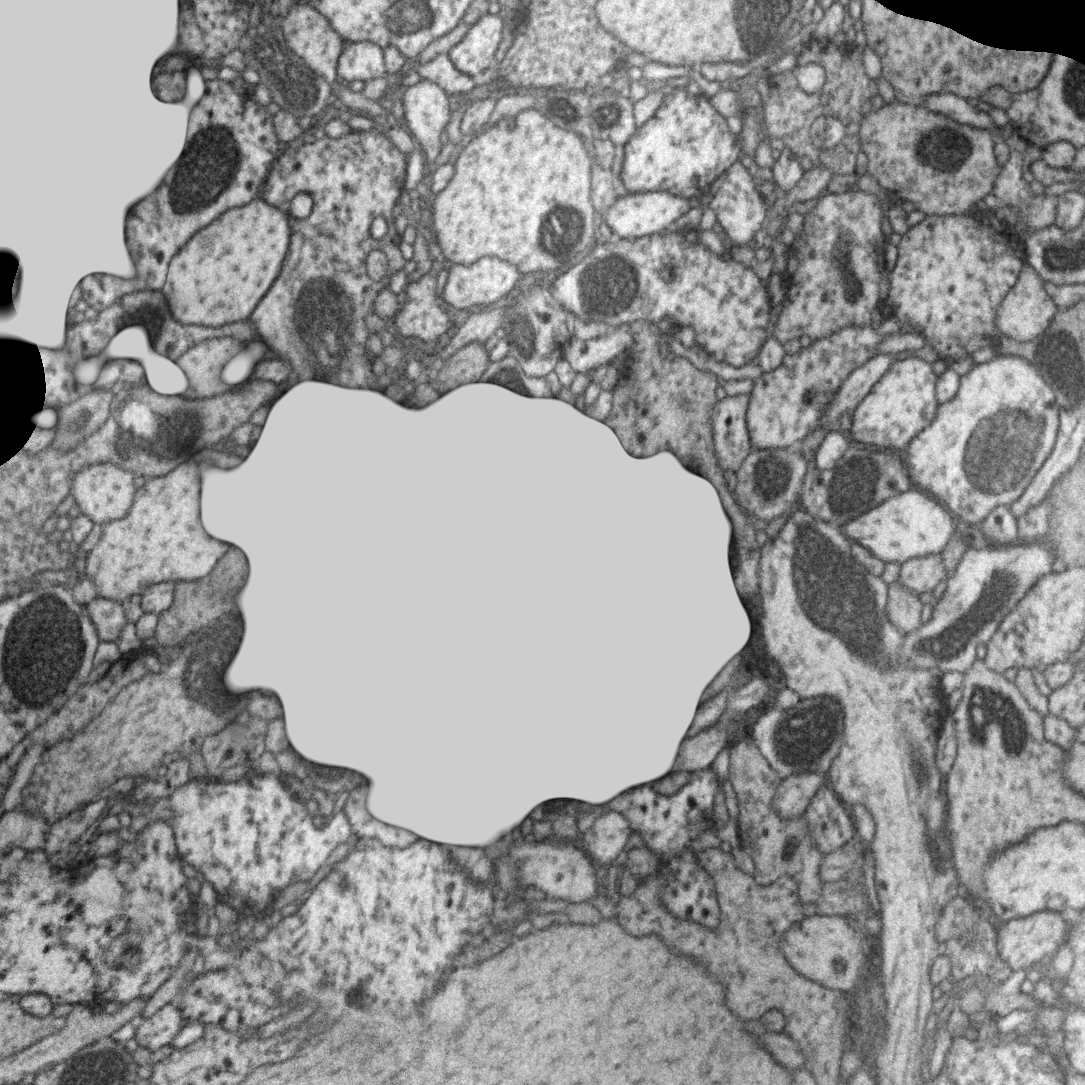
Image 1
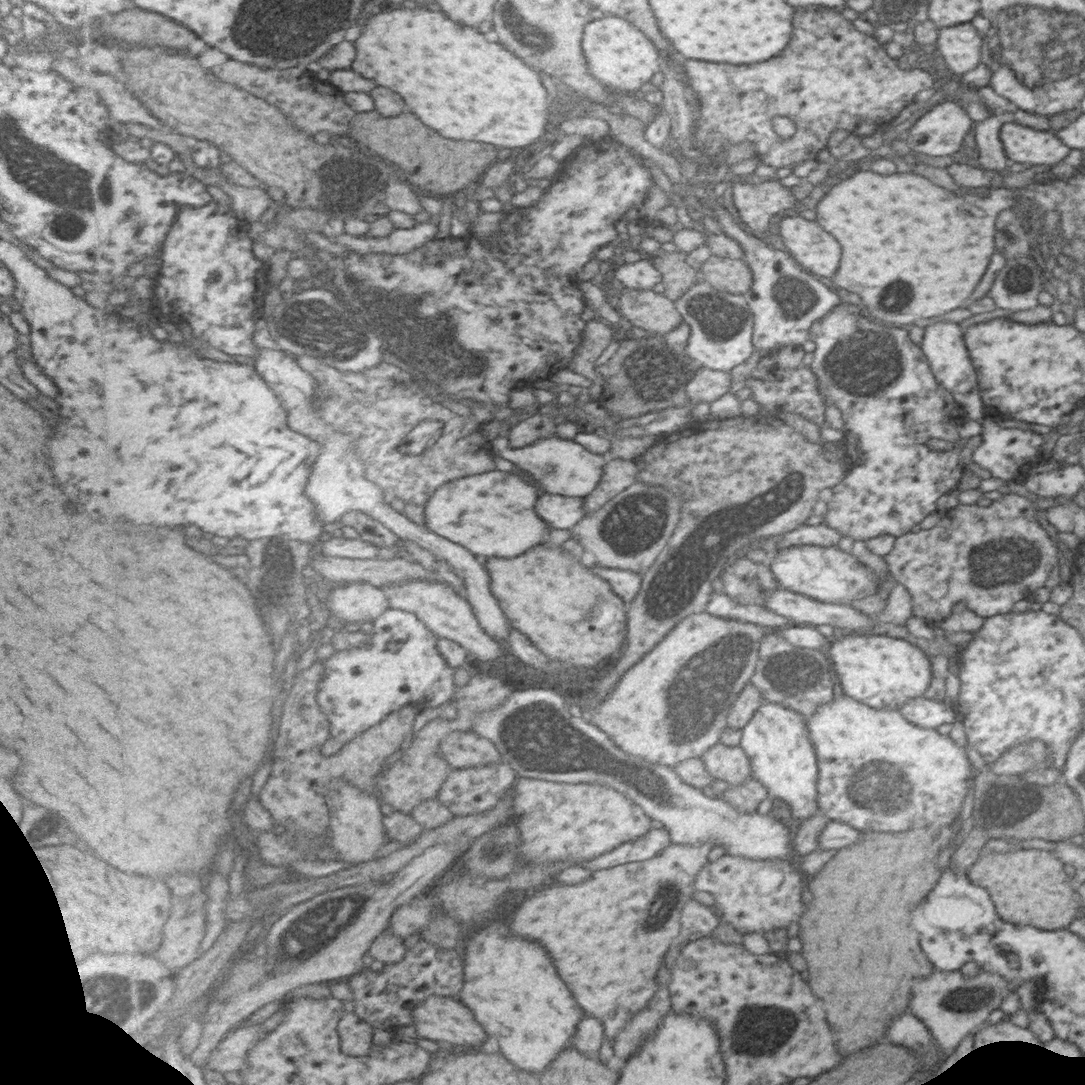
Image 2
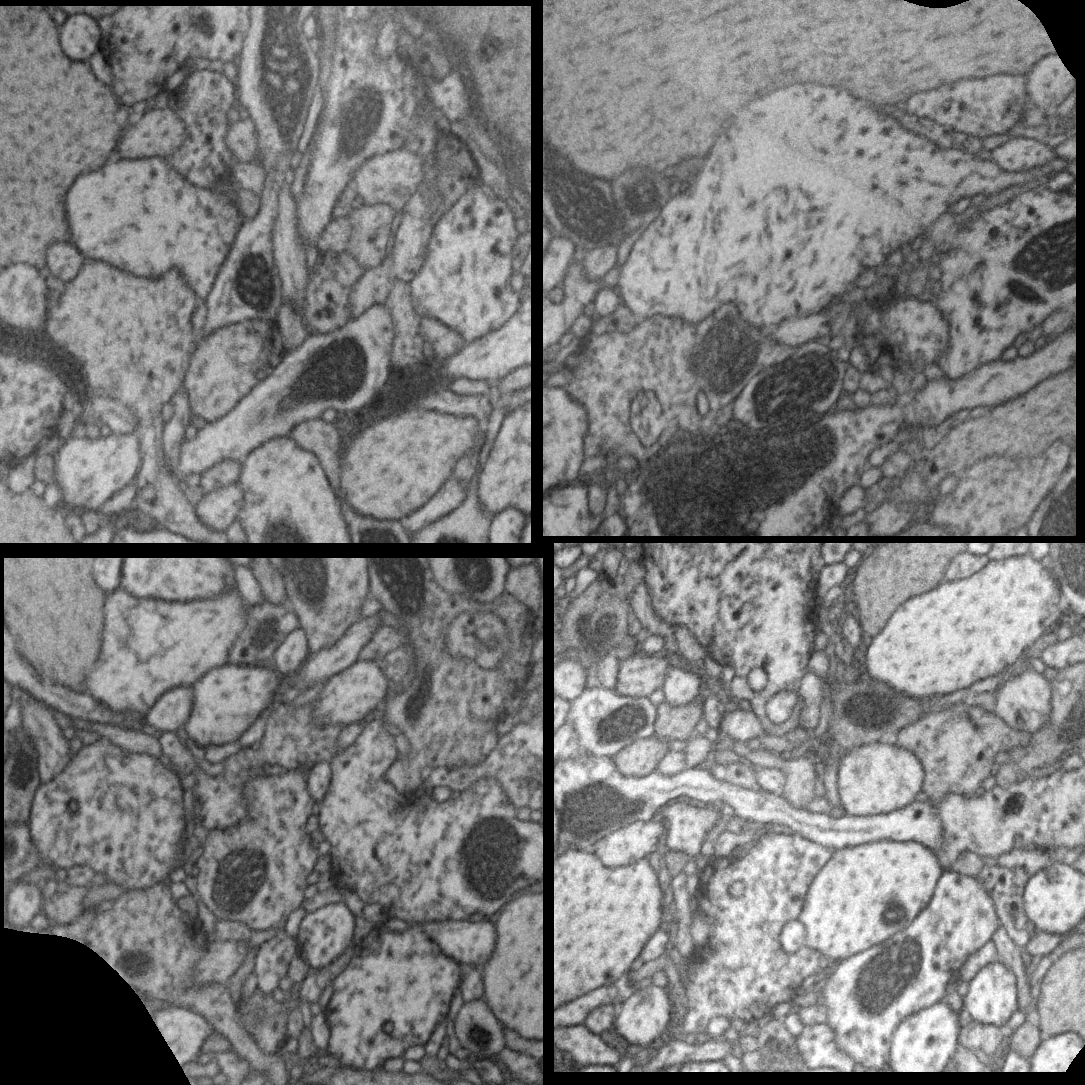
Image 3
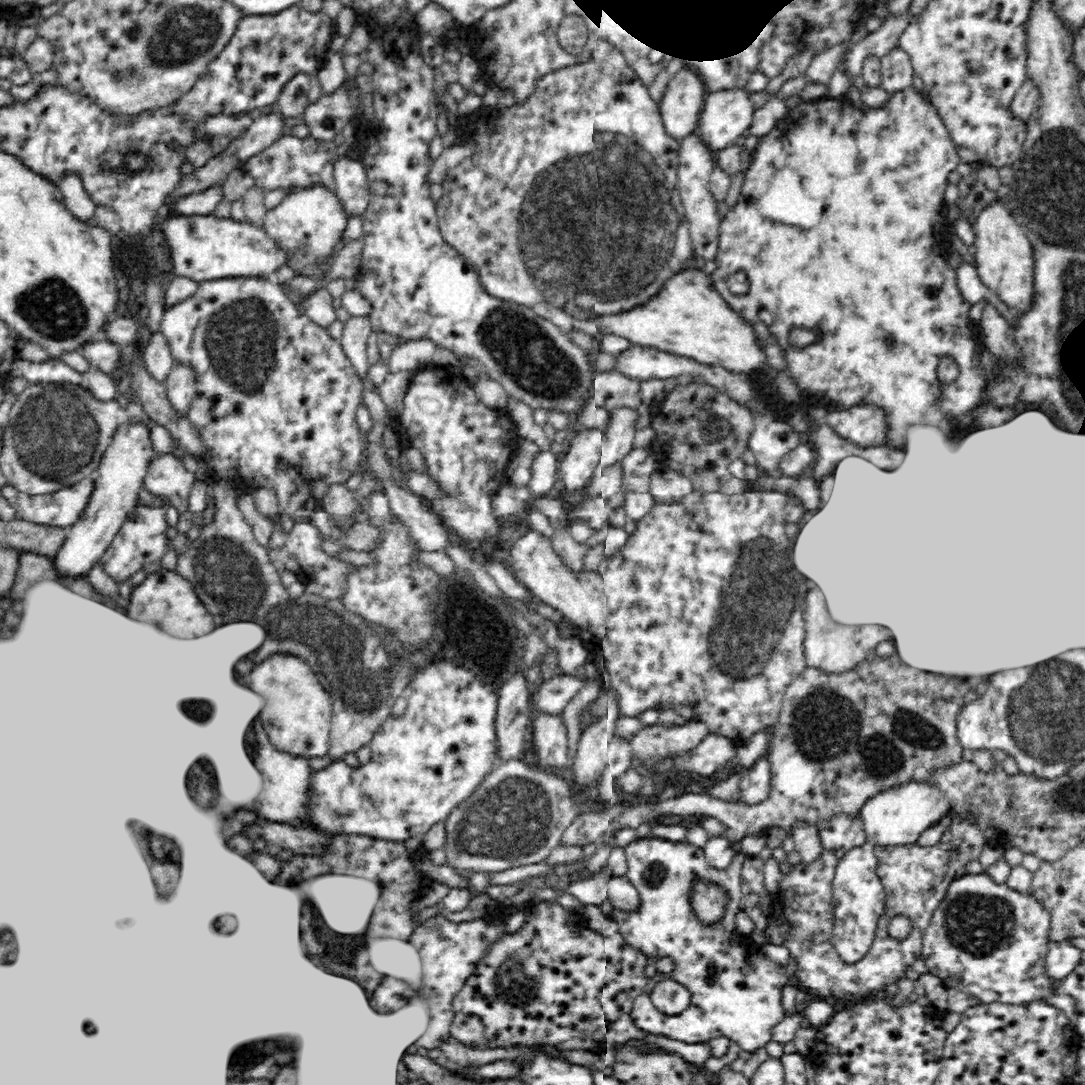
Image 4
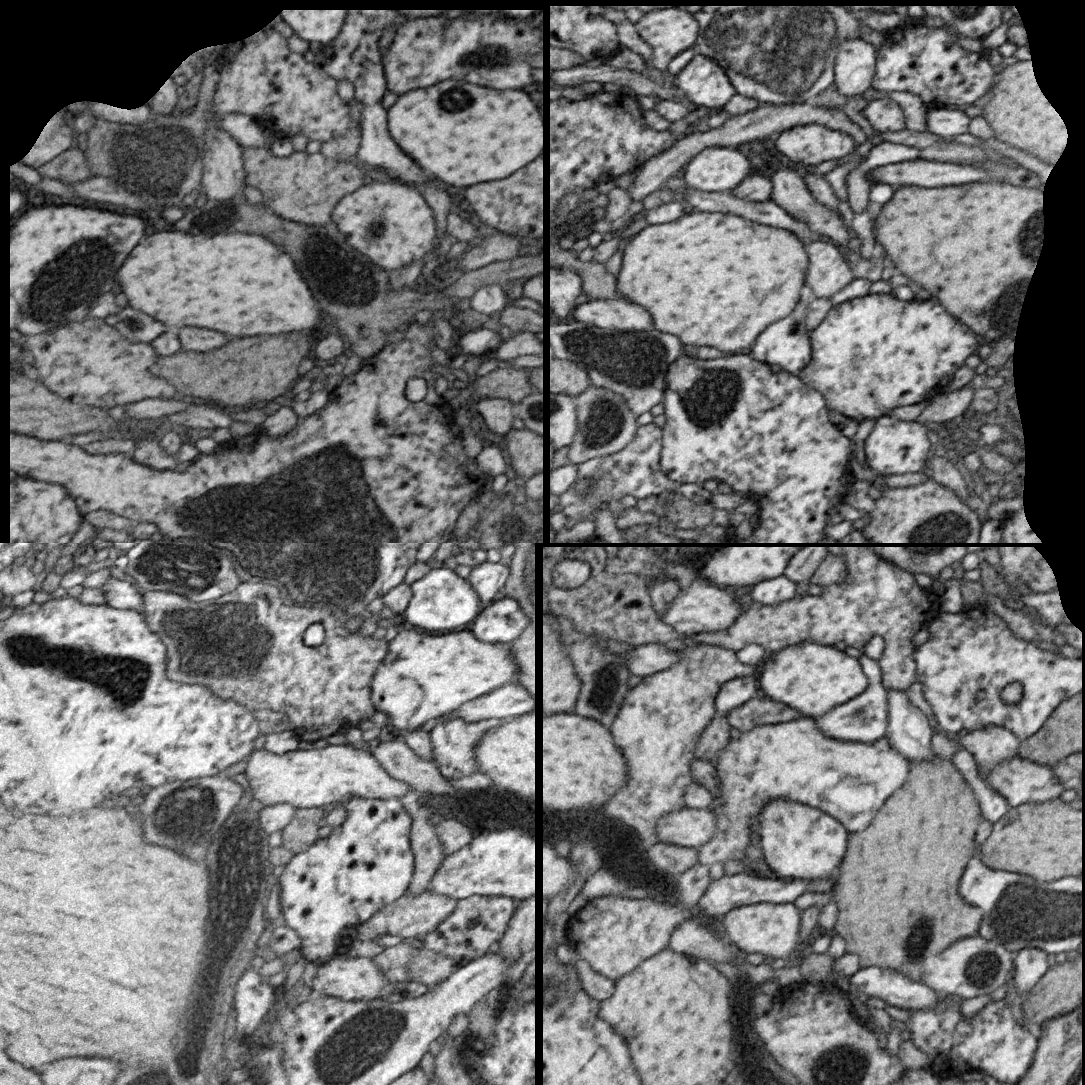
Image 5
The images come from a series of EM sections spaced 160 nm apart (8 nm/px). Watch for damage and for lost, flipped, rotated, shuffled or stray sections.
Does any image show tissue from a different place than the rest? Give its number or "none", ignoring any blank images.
4

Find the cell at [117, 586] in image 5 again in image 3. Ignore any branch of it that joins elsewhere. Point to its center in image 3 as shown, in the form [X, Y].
[795, 333]

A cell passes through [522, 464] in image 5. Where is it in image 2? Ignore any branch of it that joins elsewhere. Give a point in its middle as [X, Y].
[652, 311]

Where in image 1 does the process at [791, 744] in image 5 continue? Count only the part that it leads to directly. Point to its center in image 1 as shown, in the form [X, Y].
[984, 446]

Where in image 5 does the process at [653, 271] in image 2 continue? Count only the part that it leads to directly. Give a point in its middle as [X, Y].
[499, 414]

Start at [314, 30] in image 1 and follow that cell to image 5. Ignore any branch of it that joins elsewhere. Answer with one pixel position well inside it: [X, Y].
[668, 31]

